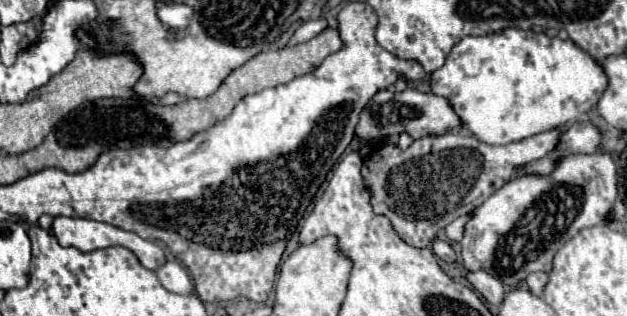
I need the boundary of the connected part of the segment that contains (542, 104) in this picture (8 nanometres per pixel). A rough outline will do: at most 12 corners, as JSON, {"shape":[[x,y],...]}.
{"shape":[[463,37],[431,73],[487,145],[563,129],[605,71],[571,39]]}

